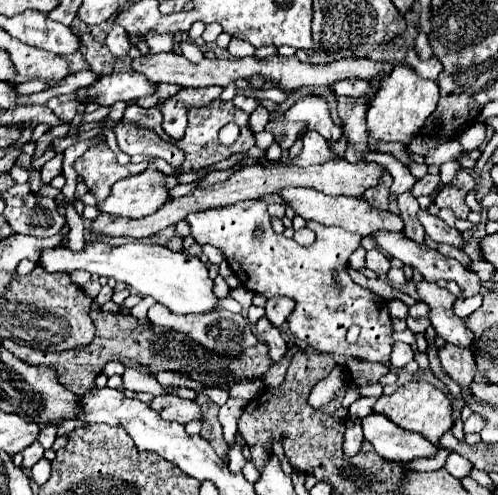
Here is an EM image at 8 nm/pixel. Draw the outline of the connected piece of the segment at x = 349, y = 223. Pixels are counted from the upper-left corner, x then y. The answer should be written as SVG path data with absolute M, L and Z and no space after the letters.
M284 187L276 195L282 197L282 201L294 209L296 215L300 215L306 221L316 221L322 225L338 225L346 231L358 233L362 237L372 237L374 231L394 231L400 233L404 229L404 223L400 215L394 215L390 211L378 211L374 209L364 197L332 197L322 191L310 191L310 189L296 189L296 187Z

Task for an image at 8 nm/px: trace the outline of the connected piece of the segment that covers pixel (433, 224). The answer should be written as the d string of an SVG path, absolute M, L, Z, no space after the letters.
M420 209L418 211L418 221L422 223L424 233L432 241L436 241L436 243L450 243L450 245L456 245L456 247L464 247L464 241L460 237L460 233L454 227L446 225L440 217L434 217L428 211L422 211Z

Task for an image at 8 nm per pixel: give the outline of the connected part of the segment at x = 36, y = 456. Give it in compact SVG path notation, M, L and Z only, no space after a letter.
M36 441L36 443L32 443L30 447L26 447L26 449L22 451L22 455L24 455L24 463L22 463L22 467L24 467L24 469L32 469L34 463L38 463L38 461L42 459L44 449L42 449L42 445Z

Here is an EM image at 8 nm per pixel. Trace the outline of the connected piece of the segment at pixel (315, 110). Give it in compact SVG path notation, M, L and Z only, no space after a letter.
M304 97L284 117L266 125L266 131L270 131L276 141L280 141L284 151L294 145L302 129L318 131L328 143L342 139L342 127L334 125L324 97Z

